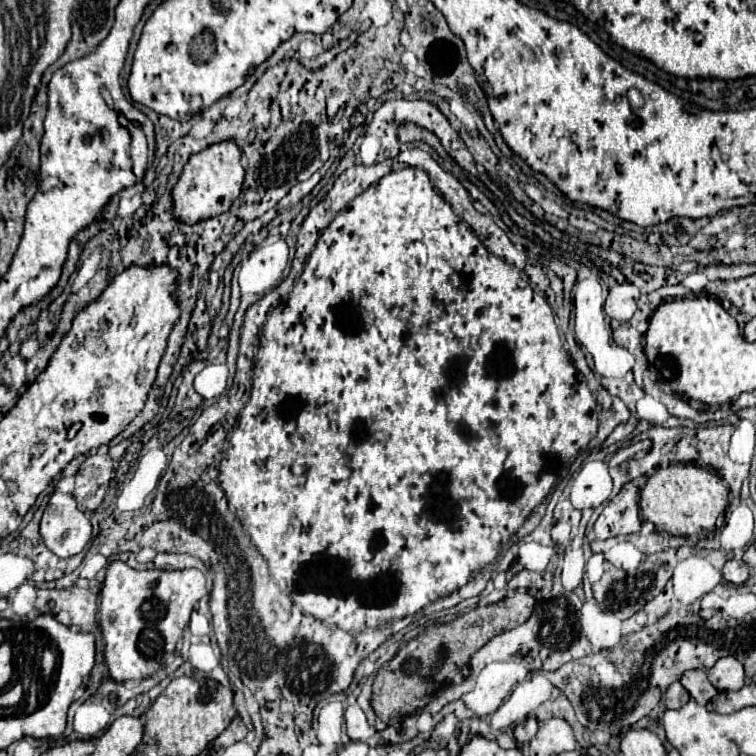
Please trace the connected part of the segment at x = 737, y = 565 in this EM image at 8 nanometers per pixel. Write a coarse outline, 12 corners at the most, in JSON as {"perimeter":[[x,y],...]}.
{"perimeter":[[728,560],[722,568],[726,582],[744,584],[750,566],[744,560]]}

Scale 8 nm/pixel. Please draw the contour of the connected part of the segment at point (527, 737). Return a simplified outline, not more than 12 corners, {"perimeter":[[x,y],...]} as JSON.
{"perimeter":[[536,718],[514,728],[514,738],[518,744],[530,742],[536,736]]}

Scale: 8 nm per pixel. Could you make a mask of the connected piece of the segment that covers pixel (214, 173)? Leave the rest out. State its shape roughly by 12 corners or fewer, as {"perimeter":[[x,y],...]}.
{"perimeter":[[240,148],[192,154],[172,190],[184,224],[228,212],[244,182]]}

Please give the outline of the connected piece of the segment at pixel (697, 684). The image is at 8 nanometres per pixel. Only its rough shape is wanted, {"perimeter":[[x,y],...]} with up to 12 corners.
{"perimeter":[[686,670],[680,682],[698,704],[718,694],[704,670]]}

